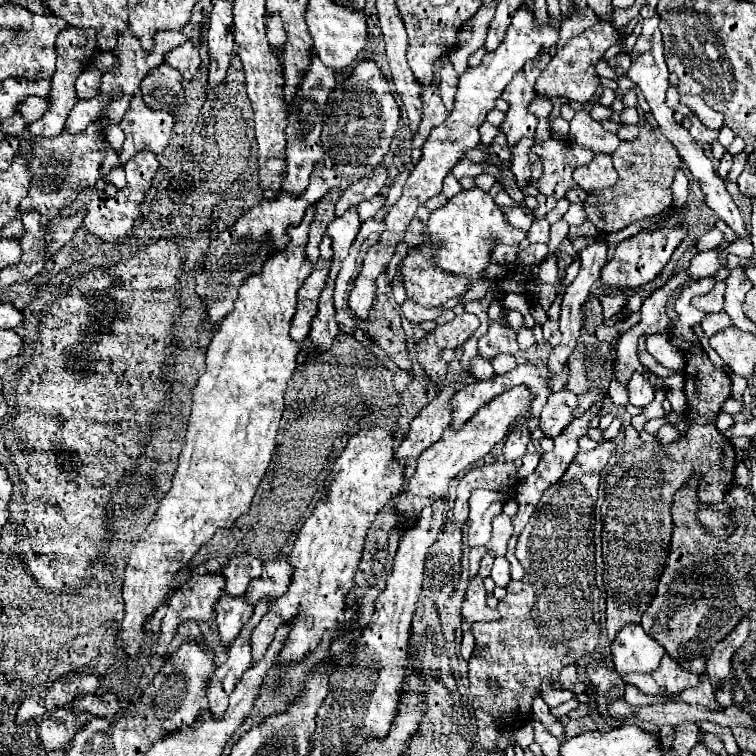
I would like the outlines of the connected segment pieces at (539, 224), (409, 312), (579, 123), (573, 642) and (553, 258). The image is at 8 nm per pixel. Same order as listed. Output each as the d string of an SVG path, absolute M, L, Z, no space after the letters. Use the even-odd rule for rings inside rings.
M534 220L530 232L526 234L530 242L542 242L548 244L550 240L550 222L548 220Z
M406 300L406 302L402 304L402 312L404 312L404 318L408 318L412 324L422 324L422 322L426 322L426 320L436 320L442 310L428 310L428 308L422 308L422 306L416 304L416 302Z
M586 110L576 112L574 120L570 122L570 140L576 144L582 144L586 148L592 148L598 154L610 154L616 152L620 138L600 126L600 122L594 122Z
M622 440L602 442L590 452L580 450L568 466L568 472L564 472L564 476L552 484L552 488L546 488L544 496L540 498L540 504L520 534L516 546L516 558L524 568L524 578L506 586L508 594L498 604L498 612L502 614L500 620L476 622L471 627L476 638L476 652L470 658L470 696L473 704L490 704L490 698L498 696L486 686L488 678L498 680L502 696L538 696L542 676L556 676L558 680L564 666L592 654L598 646L606 618L606 600L616 598L616 592L612 592L604 580L604 524L600 524L600 508L596 508L596 504L600 504L596 484L600 484L600 472L604 472L604 464L608 464L608 456L612 456L616 448L622 450Z
M556 252L548 254L548 258L540 264L538 278L540 278L540 282L544 282L544 284L558 286L558 256L556 256Z

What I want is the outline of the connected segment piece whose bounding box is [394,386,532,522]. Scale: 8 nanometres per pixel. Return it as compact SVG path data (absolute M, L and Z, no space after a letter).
M516 386L504 392L502 396L496 396L484 408L480 408L476 416L470 418L458 432L448 428L436 444L432 444L426 452L420 454L414 476L410 478L406 490L394 500L396 514L406 518L408 522L414 522L422 508L434 504L436 500L444 500L448 496L448 484L452 482L452 478L468 470L476 460L484 458L500 440L504 440L512 424L530 412L530 402L532 402L532 392L526 386Z

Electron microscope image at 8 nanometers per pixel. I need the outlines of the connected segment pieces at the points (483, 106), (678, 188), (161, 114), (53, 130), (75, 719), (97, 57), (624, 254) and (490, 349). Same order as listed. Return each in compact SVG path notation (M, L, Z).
M520 8L514 18L510 28L506 30L506 36L502 40L502 44L494 50L488 52L482 62L476 68L468 68L458 82L458 92L456 92L456 102L452 112L448 114L448 118L438 126L432 128L424 148L422 148L422 158L420 162L414 166L412 174L406 180L406 186L402 190L402 196L398 198L398 202L390 208L388 216L386 216L386 230L380 236L378 244L372 246L366 252L362 270L356 278L356 286L350 294L350 310L356 314L358 320L366 320L370 316L370 310L374 306L376 300L376 290L378 290L378 276L386 272L392 256L394 256L394 248L398 246L398 242L404 238L404 232L410 224L410 220L414 218L418 206L422 206L426 200L438 196L442 192L442 180L448 176L448 172L452 172L452 168L464 158L464 154L468 150L472 150L474 146L480 144L480 126L486 120L486 114L494 108L496 98L502 96L506 84L514 78L514 74L518 70L522 70L522 66L526 64L526 60L532 60L540 54L542 48L552 48L558 42L558 30L554 30L550 24L546 24L544 28L540 28L534 20L534 14L528 12L528 8Z
M676 170L674 184L672 184L672 194L674 194L674 204L672 208L684 208L686 198L688 198L688 178L682 170Z
M140 96L132 98L130 110L120 122L120 128L126 134L124 148L120 152L122 164L126 164L134 154L142 150L150 150L160 154L170 140L174 118L166 110L148 108Z
M66 26L58 40L56 40L56 54L58 54L58 62L56 62L56 72L50 80L50 94L48 94L48 112L44 112L44 116L36 122L32 122L28 126L28 130L32 132L32 136L58 136L64 128L64 122L72 110L72 106L76 104L76 90L74 90L74 82L76 78L82 74L84 70L84 60L88 60L88 56L92 56L92 52L98 48L96 44L96 32L92 32L92 28L72 28Z
M56 708L46 714L38 724L38 736L44 752L68 750L74 734L88 724L88 718L90 716L86 714L72 714L70 708Z
M94 52L94 66L98 66L102 72L108 72L110 68L116 66L116 56L112 56L112 52Z
M660 226L660 228L644 230L632 238L622 240L614 250L612 260L602 268L602 282L606 286L626 290L626 288L642 286L642 284L654 280L662 272L662 268L666 266L672 252L682 242L682 238L686 238L686 234L688 234L688 230L684 226Z
M502 320L490 322L488 332L478 340L478 352L484 360L492 360L498 354L510 354L516 356L520 352L518 342L516 342L516 334L510 326L500 324Z

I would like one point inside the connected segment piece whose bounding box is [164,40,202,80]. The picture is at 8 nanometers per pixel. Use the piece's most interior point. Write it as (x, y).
(185, 58)

